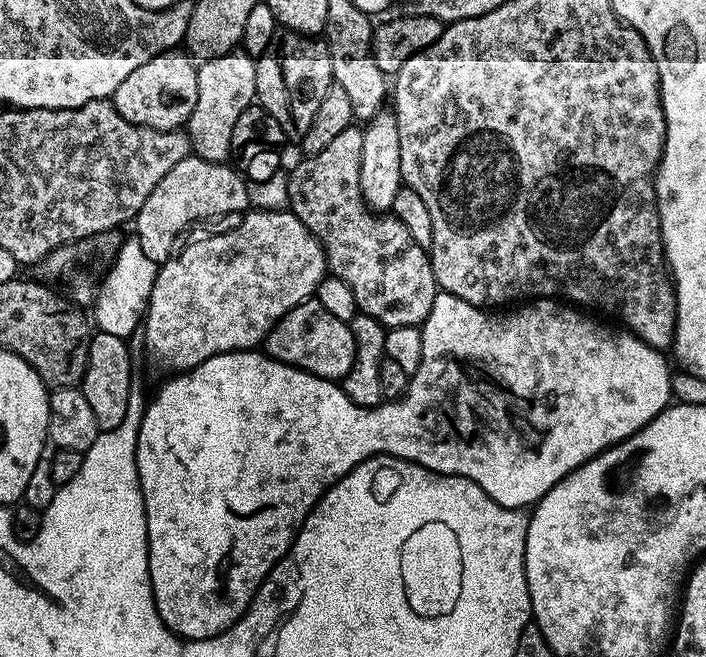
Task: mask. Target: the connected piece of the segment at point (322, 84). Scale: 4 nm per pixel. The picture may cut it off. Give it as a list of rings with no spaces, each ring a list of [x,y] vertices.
[[[287,30],[277,31],[270,46],[266,46],[266,50],[256,60],[256,100],[261,108],[274,114],[274,119],[278,126],[282,126],[285,137],[292,142],[299,141],[306,134],[306,130],[310,130],[310,122],[314,122],[318,105],[333,82],[330,50],[323,39],[315,36],[303,36],[300,32]]]

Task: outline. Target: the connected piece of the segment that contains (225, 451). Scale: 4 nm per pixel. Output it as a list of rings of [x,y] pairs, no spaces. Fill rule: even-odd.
[[[437,291],[434,298],[434,306],[430,310],[430,314],[424,320],[422,325],[422,362],[418,362],[418,370],[411,373],[408,377],[408,389],[399,400],[390,400],[382,402],[376,408],[363,408],[354,402],[350,402],[350,398],[346,398],[343,387],[339,383],[331,380],[323,380],[320,376],[315,376],[309,372],[304,372],[300,368],[295,368],[289,364],[283,364],[277,360],[272,360],[263,351],[260,350],[245,350],[242,352],[227,352],[226,354],[218,354],[214,358],[206,358],[206,362],[202,362],[198,366],[181,371],[173,380],[168,380],[156,392],[156,397],[147,401],[144,417],[140,423],[138,430],[138,446],[136,447],[136,465],[138,466],[138,478],[140,479],[140,489],[142,490],[142,498],[144,499],[144,509],[146,510],[146,526],[148,527],[148,569],[150,570],[150,582],[152,583],[152,593],[154,594],[154,602],[156,603],[156,613],[162,618],[162,622],[169,628],[170,631],[176,633],[177,636],[186,640],[205,640],[206,638],[214,638],[224,633],[227,628],[237,624],[252,607],[252,599],[255,598],[256,592],[262,587],[264,581],[268,579],[270,570],[275,564],[283,558],[290,546],[294,542],[294,538],[300,533],[300,527],[304,525],[304,520],[312,513],[312,507],[322,499],[325,492],[329,488],[333,488],[339,480],[346,474],[350,474],[350,470],[354,470],[362,462],[373,458],[402,458],[414,462],[418,466],[422,466],[431,472],[441,472],[447,476],[461,476],[467,480],[472,480],[478,486],[482,486],[482,490],[486,490],[486,494],[490,494],[490,498],[494,498],[494,502],[498,502],[507,508],[519,508],[521,510],[531,509],[547,494],[551,488],[560,481],[563,476],[567,476],[569,472],[583,466],[587,460],[592,460],[599,456],[605,448],[610,448],[614,444],[621,444],[624,440],[628,440],[637,432],[642,430],[642,426],[646,426],[656,417],[663,408],[669,407],[670,401],[673,399],[671,378],[673,373],[668,370],[668,364],[664,361],[665,353],[658,348],[652,348],[646,342],[642,342],[642,338],[638,338],[633,332],[628,331],[623,326],[615,326],[611,328],[608,324],[603,324],[600,320],[595,320],[595,315],[589,314],[587,311],[581,310],[579,307],[573,306],[571,303],[565,302],[560,298],[536,298],[531,302],[521,303],[519,306],[513,307],[511,310],[481,310],[477,305],[466,302],[462,298],[458,298],[449,292]]]

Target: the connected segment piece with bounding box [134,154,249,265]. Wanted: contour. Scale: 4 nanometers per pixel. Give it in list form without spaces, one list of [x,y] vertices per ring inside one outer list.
[[[189,154],[185,160],[178,162],[178,166],[174,166],[174,170],[170,170],[170,174],[166,174],[166,178],[162,178],[162,182],[158,182],[158,186],[154,186],[154,190],[150,190],[150,198],[142,202],[142,210],[136,215],[134,235],[142,244],[142,251],[151,262],[161,265],[172,259],[174,255],[172,243],[175,242],[176,235],[183,228],[190,227],[195,220],[208,220],[211,216],[228,216],[231,212],[243,213],[249,207],[246,180],[228,167],[227,163],[206,162],[195,154]]]

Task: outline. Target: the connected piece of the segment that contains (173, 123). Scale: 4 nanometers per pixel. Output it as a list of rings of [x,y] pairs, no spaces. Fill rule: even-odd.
[[[180,50],[159,52],[150,62],[142,62],[138,70],[130,75],[111,94],[111,102],[126,118],[126,122],[134,122],[138,126],[150,126],[154,130],[171,132],[187,125],[190,114],[194,110],[194,102],[198,102],[197,65],[193,57]]]

